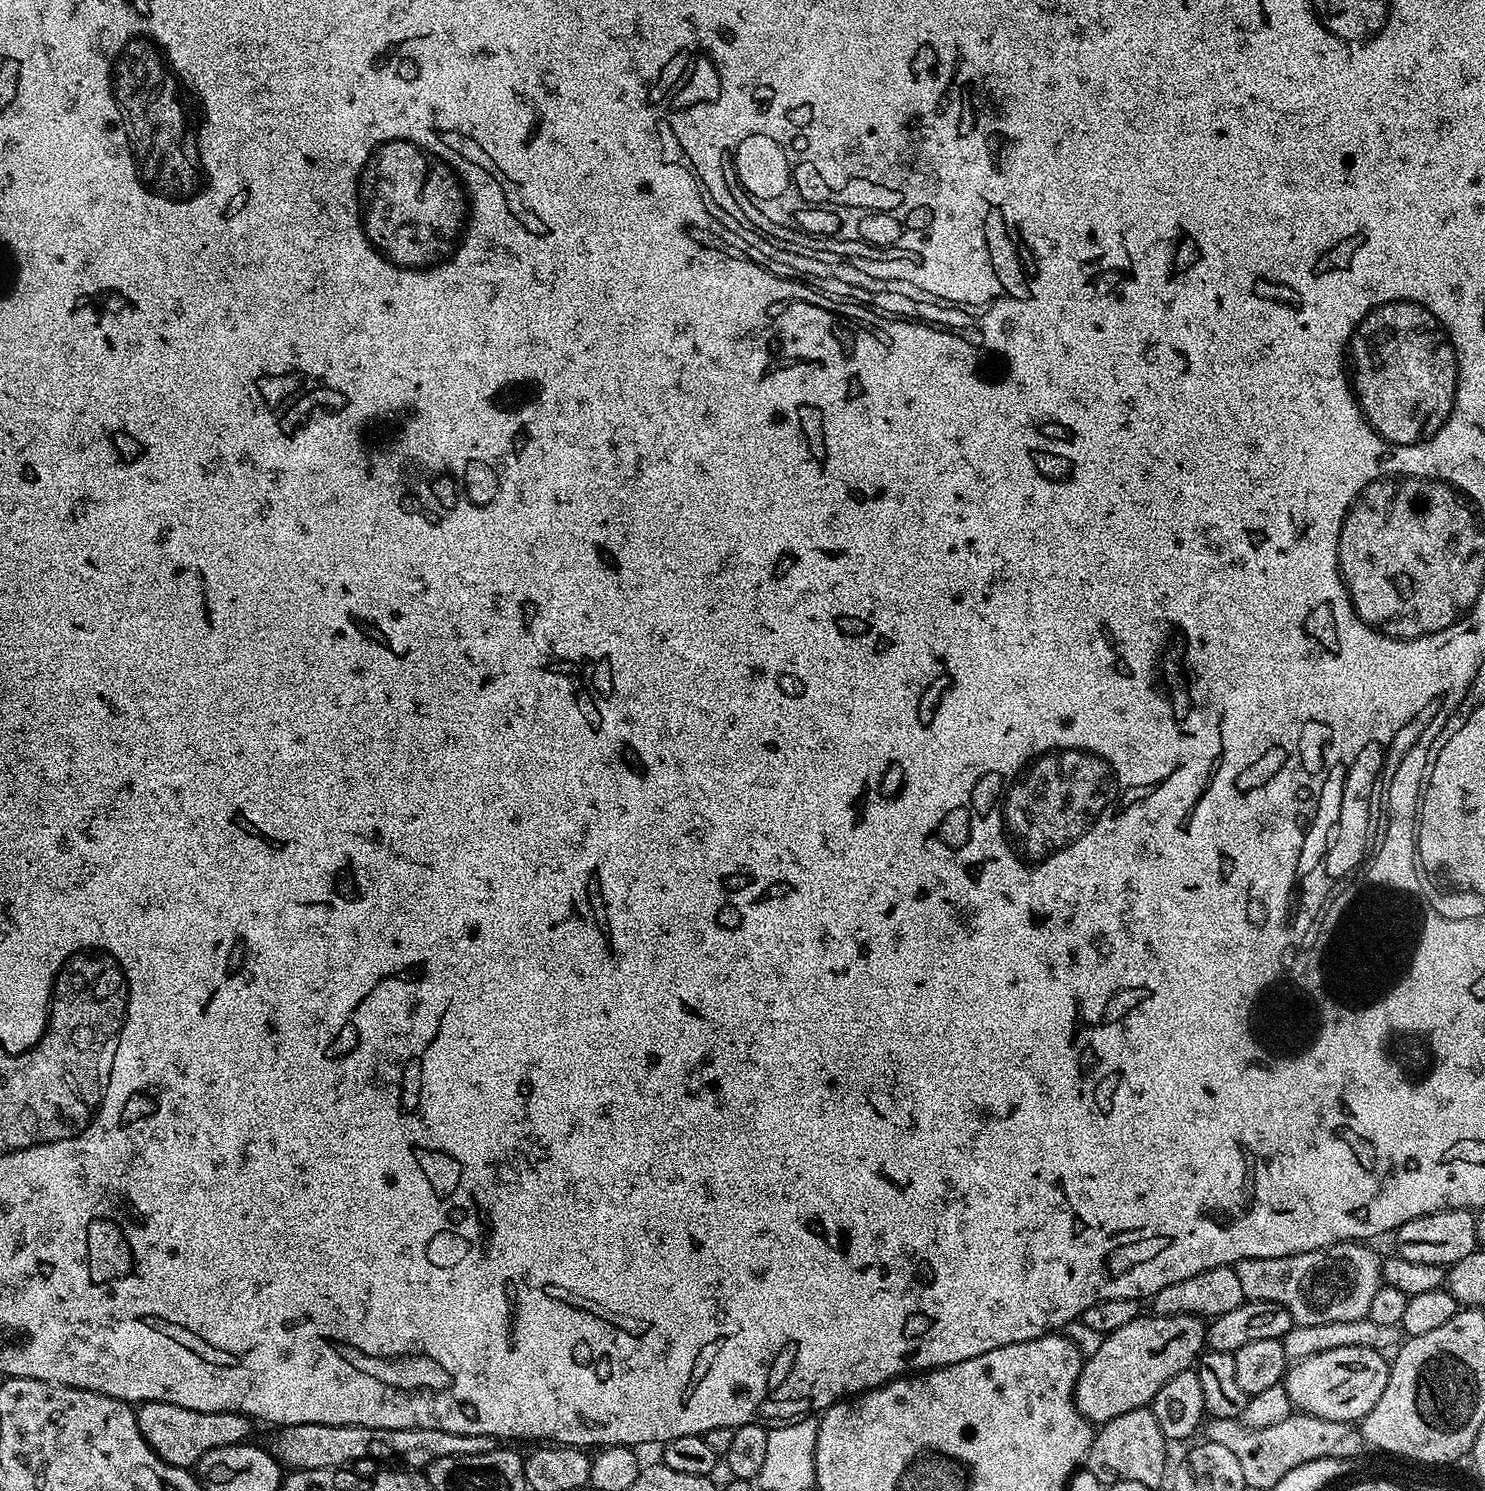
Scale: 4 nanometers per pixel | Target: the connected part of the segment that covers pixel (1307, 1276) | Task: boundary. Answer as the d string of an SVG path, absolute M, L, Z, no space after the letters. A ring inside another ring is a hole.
M1364 1242L1332 1244L1306 1254L1286 1258L1246 1258L1234 1265L1245 1300L1278 1302L1290 1310L1293 1321L1302 1326L1322 1326L1332 1322L1354 1322L1367 1317L1370 1302L1382 1283L1382 1256Z

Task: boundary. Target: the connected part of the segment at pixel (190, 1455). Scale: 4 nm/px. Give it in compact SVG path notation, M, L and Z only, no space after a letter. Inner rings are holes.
M141 1404L139 1405L136 1421L142 1438L170 1466L191 1469L210 1450L227 1444L242 1444L254 1427L253 1421L238 1412L199 1412L186 1410L182 1406L169 1404Z

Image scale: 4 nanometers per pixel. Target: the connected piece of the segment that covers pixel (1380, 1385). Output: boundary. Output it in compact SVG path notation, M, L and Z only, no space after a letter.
M1338 1346L1334 1350L1315 1352L1313 1356L1297 1359L1284 1373L1282 1387L1293 1409L1301 1413L1342 1423L1359 1422L1366 1414L1370 1414L1370 1410L1374 1410L1374 1402L1382 1398L1382 1390L1386 1390L1389 1367L1390 1364L1384 1352L1376 1352L1366 1346Z

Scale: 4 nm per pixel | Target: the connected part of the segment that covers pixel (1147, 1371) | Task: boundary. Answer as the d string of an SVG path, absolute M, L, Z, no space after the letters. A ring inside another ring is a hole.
M1141 1314L1134 1322L1126 1322L1122 1330L1114 1330L1103 1337L1094 1354L1081 1363L1080 1377L1076 1383L1074 1399L1076 1409L1093 1425L1102 1426L1107 1420L1118 1418L1130 1410L1138 1410L1151 1405L1153 1398L1174 1378L1174 1374L1189 1371L1205 1351L1204 1334L1206 1324L1199 1316L1157 1316Z

